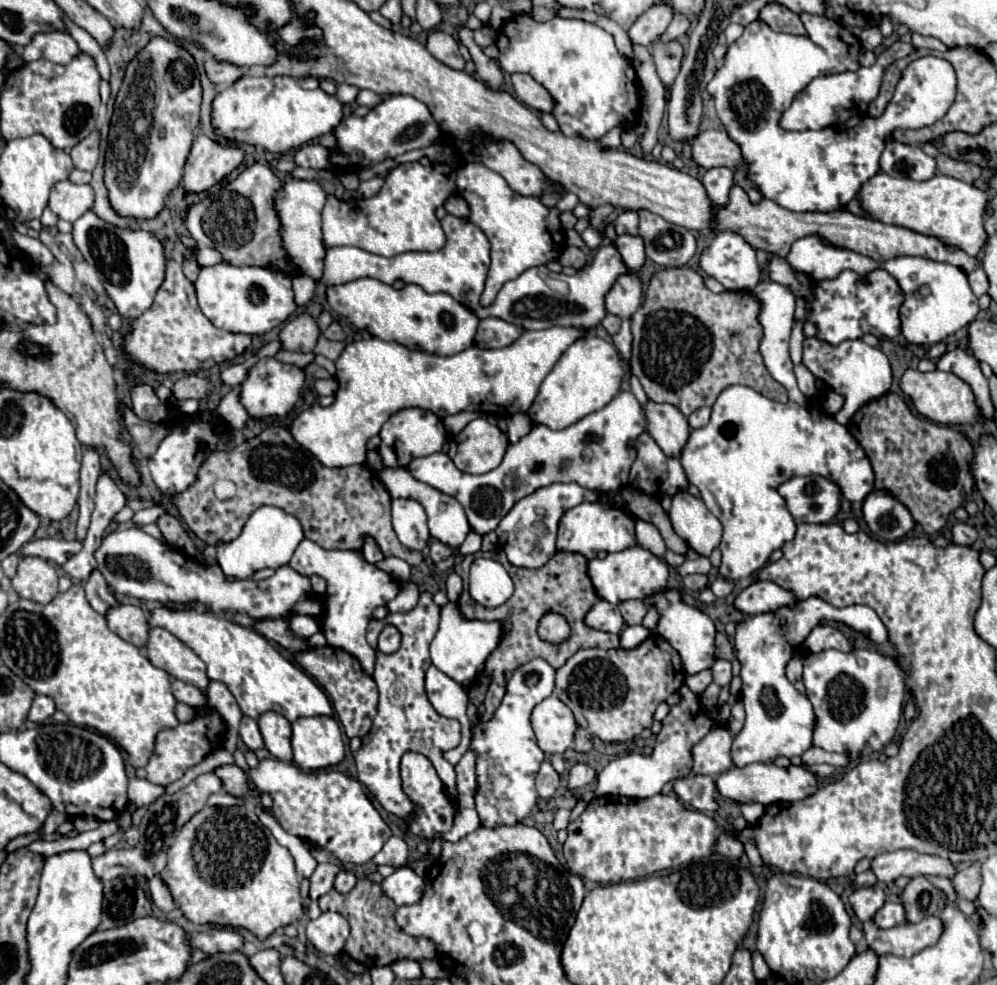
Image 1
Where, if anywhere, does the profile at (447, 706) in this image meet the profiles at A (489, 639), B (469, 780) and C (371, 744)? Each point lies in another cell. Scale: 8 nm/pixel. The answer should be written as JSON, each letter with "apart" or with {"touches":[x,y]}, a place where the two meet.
{"A":{"touches":[449,677]},"B":{"touches":[461,758]},"C":{"touches":[442,716]}}

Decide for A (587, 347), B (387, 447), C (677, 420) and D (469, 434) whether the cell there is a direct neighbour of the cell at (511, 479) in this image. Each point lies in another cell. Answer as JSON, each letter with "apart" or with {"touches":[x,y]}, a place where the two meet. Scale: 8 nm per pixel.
{"A":{"touches":[581,418]},"B":{"touches":[423,456]},"C":{"touches":[644,417]},"D":{"touches":[471,472]}}

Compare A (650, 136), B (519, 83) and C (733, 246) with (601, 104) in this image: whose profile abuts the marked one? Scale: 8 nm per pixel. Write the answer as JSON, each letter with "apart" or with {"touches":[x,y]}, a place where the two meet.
{"A":{"touches":[635,73]},"B":{"touches":[537,82]},"C":"apart"}

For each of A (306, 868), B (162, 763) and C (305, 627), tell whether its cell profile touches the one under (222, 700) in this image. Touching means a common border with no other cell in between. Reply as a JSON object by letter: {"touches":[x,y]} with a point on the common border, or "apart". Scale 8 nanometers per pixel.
{"A":"apart","B":{"touches":[222,720]},"C":"apart"}

